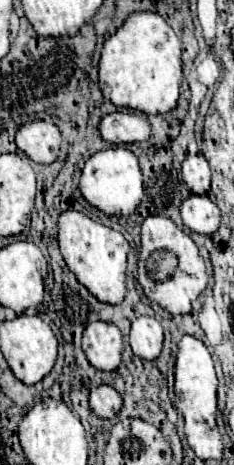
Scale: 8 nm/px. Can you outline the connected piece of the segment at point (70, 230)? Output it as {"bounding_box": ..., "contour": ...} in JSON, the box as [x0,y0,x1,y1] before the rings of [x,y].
{"bounding_box":[58,209,130,305],"contour":[[[68,209],[58,219],[58,245],[68,269],[94,297],[110,305],[122,303],[126,295],[126,255],[130,249],[122,233],[86,217],[80,211]]]}

